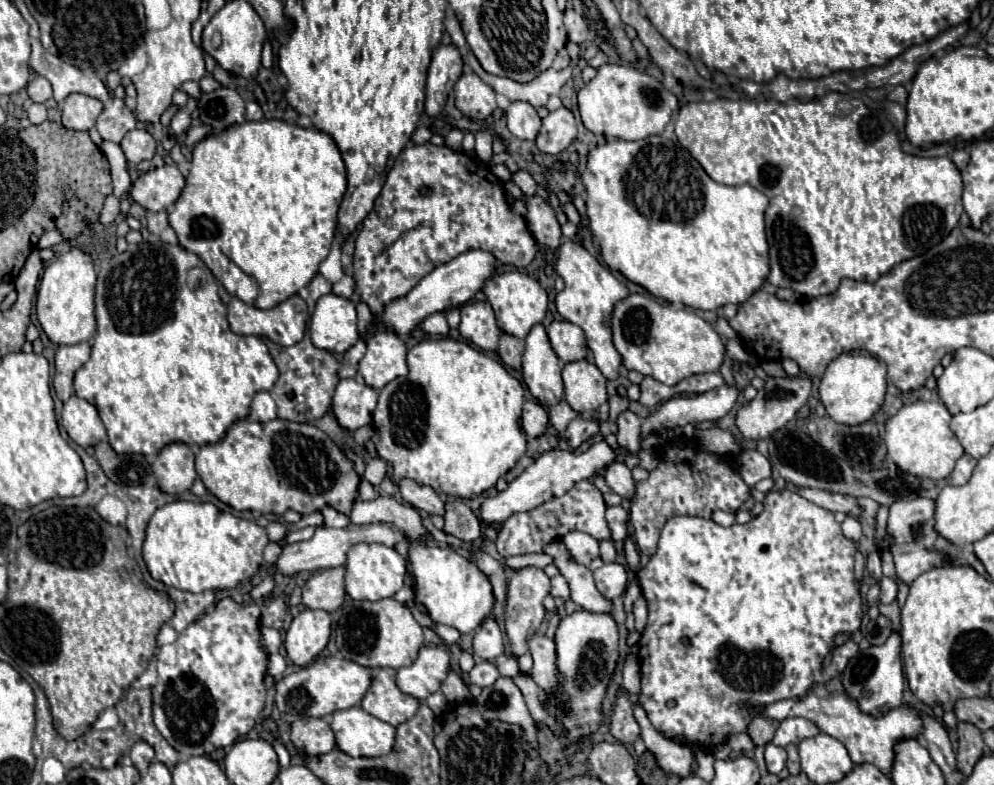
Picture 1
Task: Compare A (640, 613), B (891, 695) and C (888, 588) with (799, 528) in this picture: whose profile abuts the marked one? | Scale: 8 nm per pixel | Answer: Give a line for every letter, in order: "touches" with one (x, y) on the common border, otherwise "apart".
A: touches (647, 612)
B: touches (847, 662)
C: apart

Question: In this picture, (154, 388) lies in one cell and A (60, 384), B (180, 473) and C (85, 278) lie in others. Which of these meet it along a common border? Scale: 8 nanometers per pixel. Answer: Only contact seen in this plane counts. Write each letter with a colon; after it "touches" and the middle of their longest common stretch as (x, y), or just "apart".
A: touches (80, 367)
B: touches (173, 442)
C: touches (93, 309)

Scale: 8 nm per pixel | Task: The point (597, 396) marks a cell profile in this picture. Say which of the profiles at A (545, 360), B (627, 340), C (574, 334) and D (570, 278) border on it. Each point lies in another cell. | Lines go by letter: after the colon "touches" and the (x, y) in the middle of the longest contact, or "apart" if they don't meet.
A: touches (563, 384)
B: apart
C: touches (574, 360)
D: touches (600, 372)

